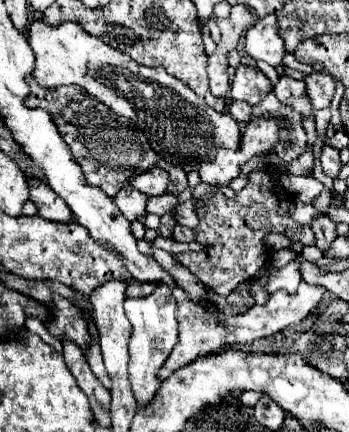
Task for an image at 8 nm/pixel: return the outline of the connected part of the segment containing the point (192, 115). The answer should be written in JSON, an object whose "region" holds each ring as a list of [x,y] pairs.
{"region":[[[42,20],[32,22],[28,42],[36,54],[34,78],[38,84],[42,84],[44,88],[58,88],[62,84],[80,86],[84,92],[88,92],[90,96],[96,96],[96,100],[112,108],[114,114],[132,120],[146,134],[152,150],[160,158],[168,160],[170,164],[176,164],[180,168],[202,164],[202,160],[210,160],[216,156],[218,146],[228,150],[234,150],[240,146],[242,130],[232,116],[228,116],[226,112],[216,112],[214,108],[206,106],[182,80],[170,76],[162,66],[150,68],[150,66],[136,64],[128,54],[112,48],[110,44],[104,44],[102,40],[96,40],[94,36],[88,36],[74,22],[60,24],[60,28],[48,28],[48,24],[44,24]]]}

